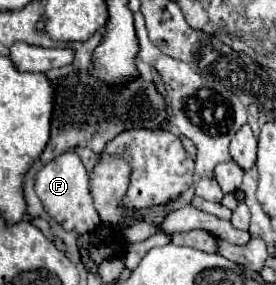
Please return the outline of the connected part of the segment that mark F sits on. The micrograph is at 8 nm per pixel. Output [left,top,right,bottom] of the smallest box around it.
[34,152,100,234]

